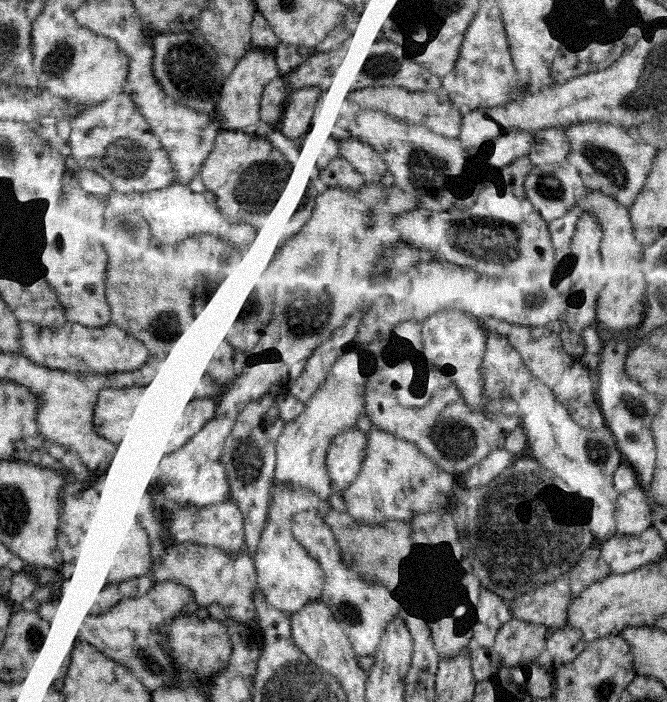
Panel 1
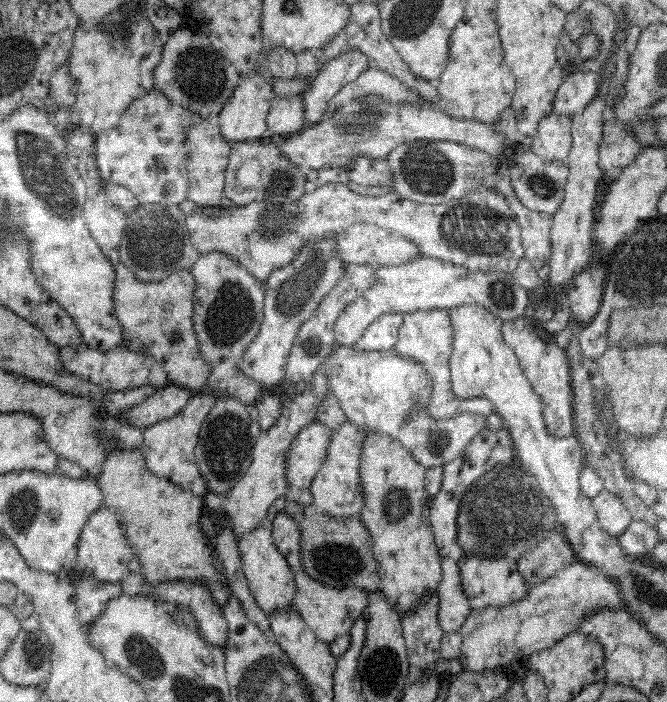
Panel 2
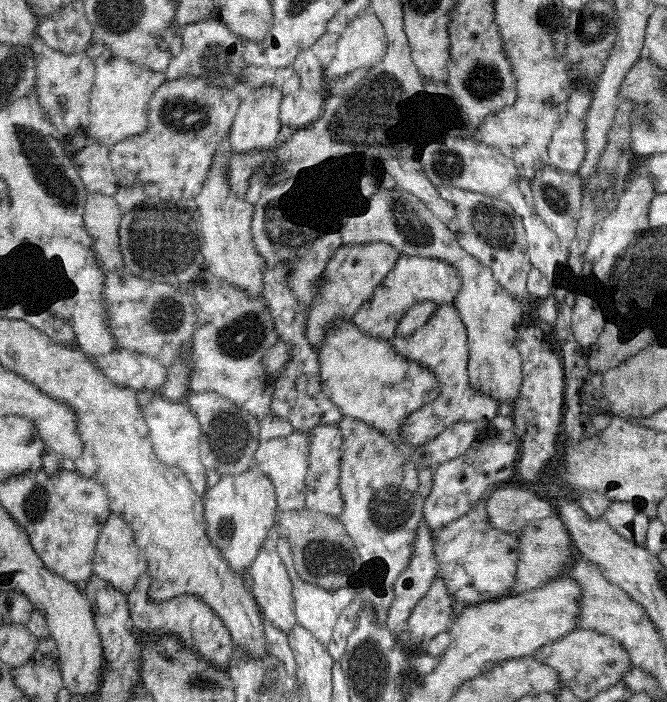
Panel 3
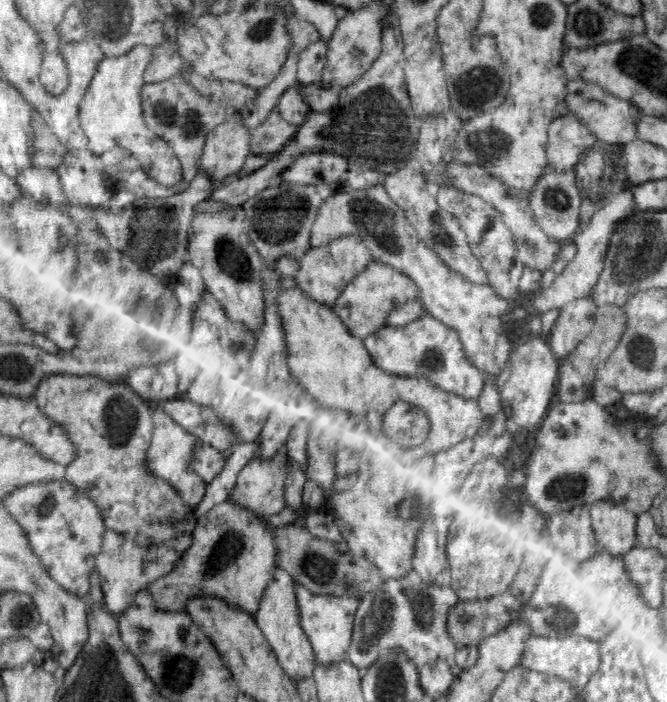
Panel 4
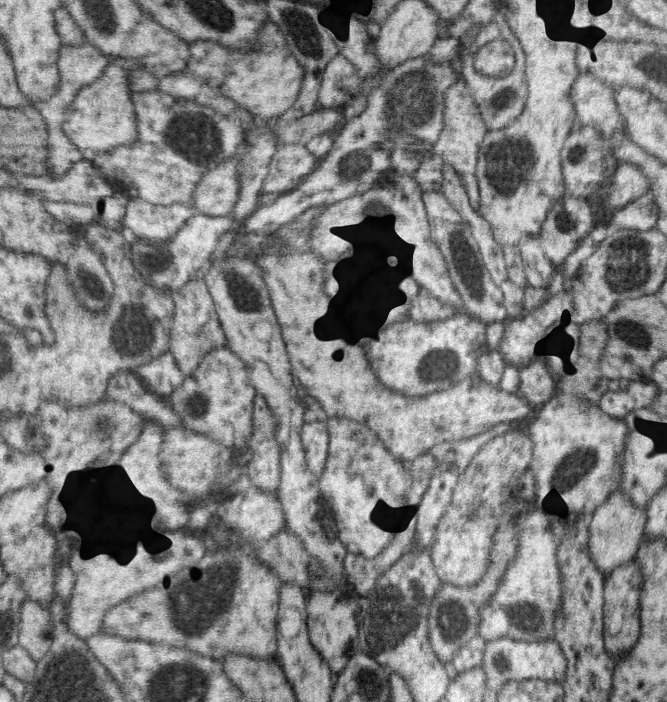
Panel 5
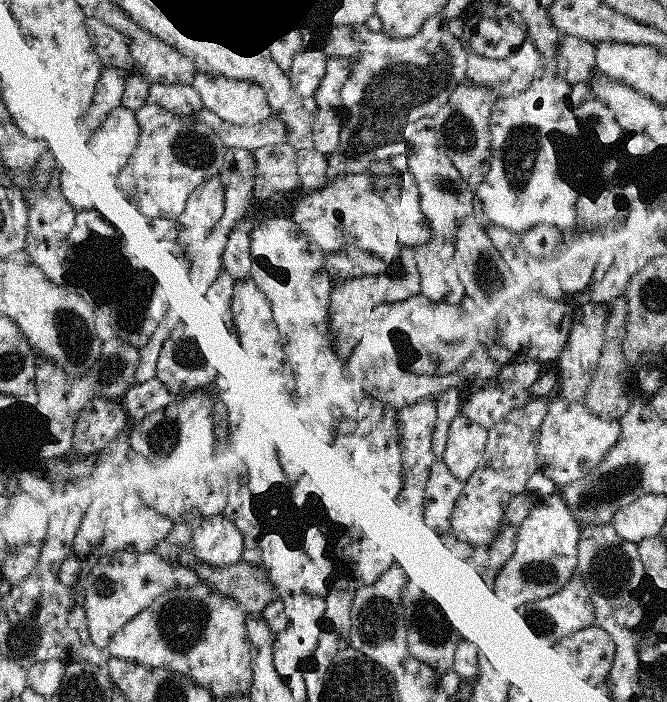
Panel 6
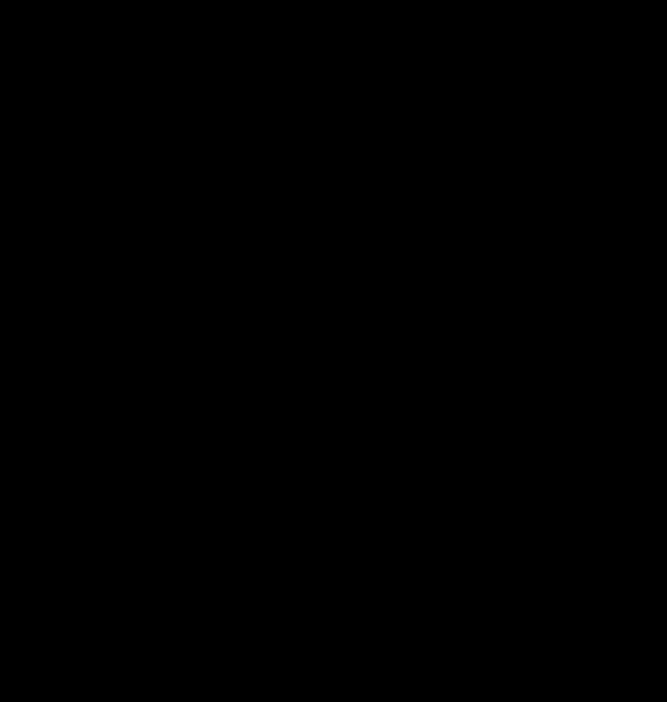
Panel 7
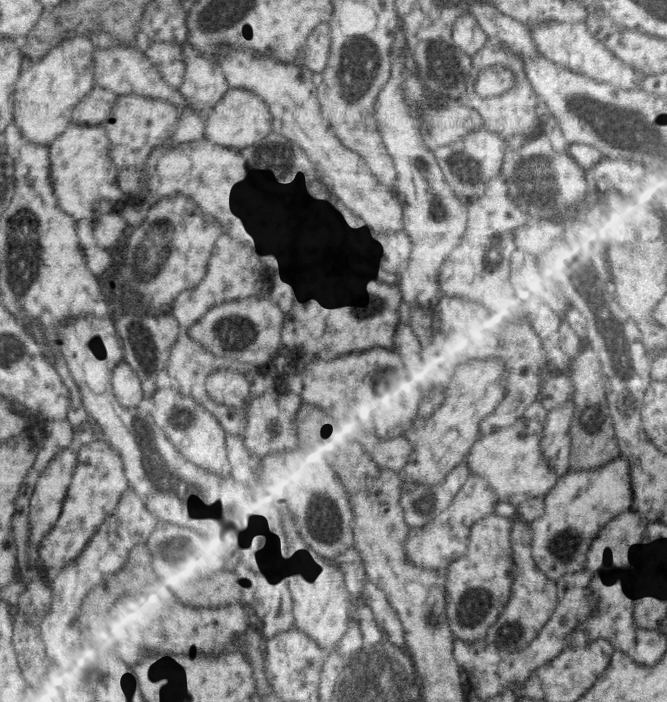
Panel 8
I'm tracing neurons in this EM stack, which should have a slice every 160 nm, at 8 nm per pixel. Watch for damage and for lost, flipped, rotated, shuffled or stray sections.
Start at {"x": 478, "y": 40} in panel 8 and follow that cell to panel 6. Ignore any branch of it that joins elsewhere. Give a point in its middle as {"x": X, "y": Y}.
{"x": 399, "y": 96}

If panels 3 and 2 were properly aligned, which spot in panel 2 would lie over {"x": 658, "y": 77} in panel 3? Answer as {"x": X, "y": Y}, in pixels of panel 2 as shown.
{"x": 653, "y": 73}

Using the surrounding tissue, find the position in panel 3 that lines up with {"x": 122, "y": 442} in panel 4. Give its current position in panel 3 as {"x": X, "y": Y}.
{"x": 119, "y": 432}

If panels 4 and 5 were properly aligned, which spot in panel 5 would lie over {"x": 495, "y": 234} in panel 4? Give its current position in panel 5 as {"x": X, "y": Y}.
{"x": 499, "y": 243}

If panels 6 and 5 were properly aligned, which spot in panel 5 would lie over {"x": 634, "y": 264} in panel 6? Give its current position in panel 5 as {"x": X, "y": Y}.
{"x": 596, "y": 302}

